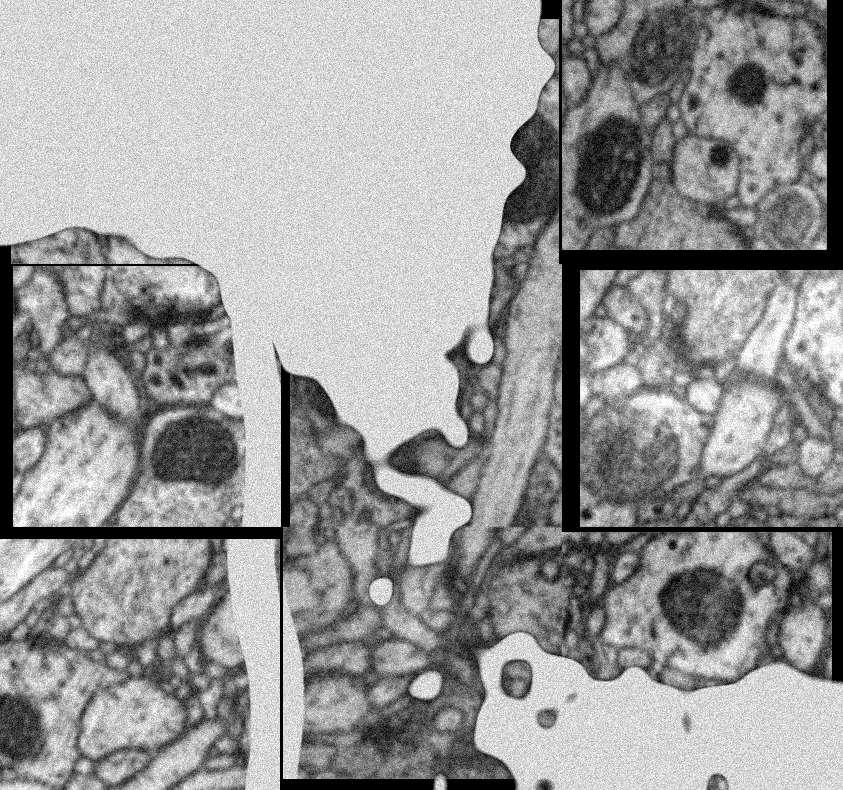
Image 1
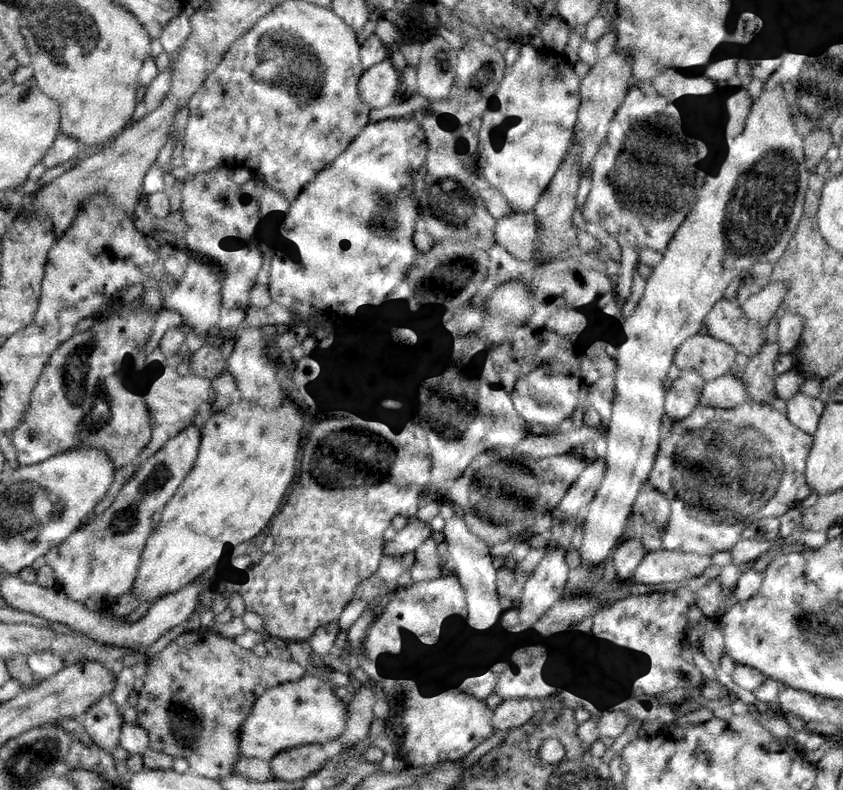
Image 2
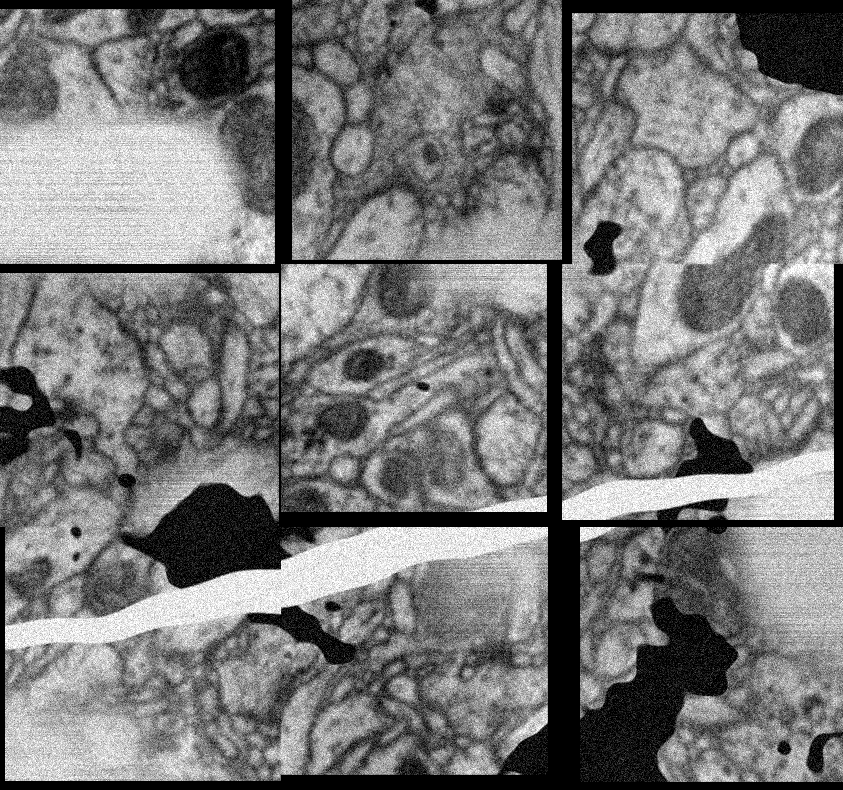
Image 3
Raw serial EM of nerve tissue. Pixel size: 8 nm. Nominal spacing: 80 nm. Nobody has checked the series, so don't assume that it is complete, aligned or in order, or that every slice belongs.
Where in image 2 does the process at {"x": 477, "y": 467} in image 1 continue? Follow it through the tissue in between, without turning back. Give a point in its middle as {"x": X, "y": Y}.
{"x": 586, "y": 488}

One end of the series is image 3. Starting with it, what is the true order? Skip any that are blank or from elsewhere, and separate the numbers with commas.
3, 2, 1

